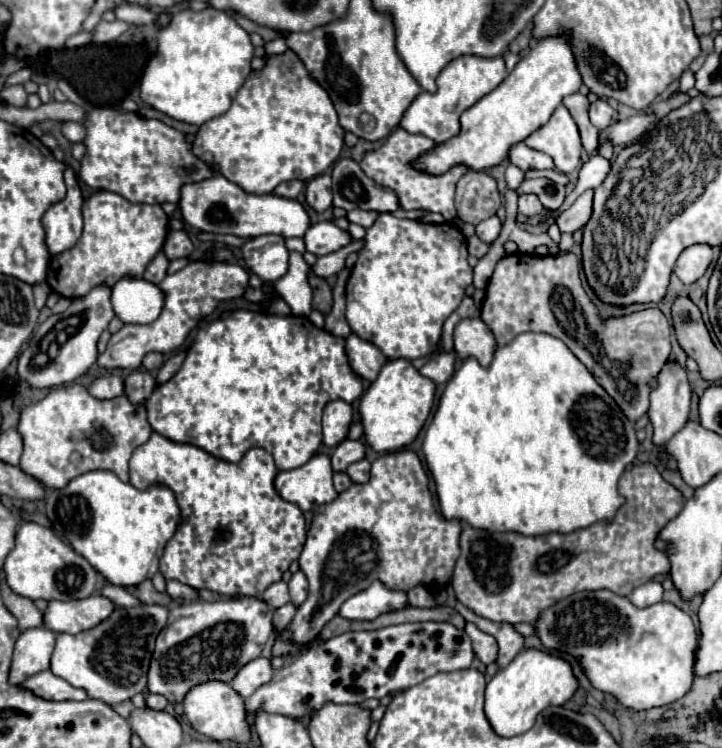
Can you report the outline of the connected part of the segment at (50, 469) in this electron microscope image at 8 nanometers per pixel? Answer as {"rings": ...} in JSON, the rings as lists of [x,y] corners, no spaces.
{"rings":[[[67,384],[61,388],[53,388],[41,402],[23,408],[17,430],[23,436],[23,444],[25,444],[19,466],[23,468],[23,472],[35,476],[35,480],[39,480],[49,490],[65,488],[67,482],[73,480],[75,476],[99,468],[107,468],[115,472],[123,482],[129,482],[129,458],[133,450],[145,444],[153,434],[147,422],[145,406],[133,406],[127,400],[127,396],[97,400],[81,384]]]}

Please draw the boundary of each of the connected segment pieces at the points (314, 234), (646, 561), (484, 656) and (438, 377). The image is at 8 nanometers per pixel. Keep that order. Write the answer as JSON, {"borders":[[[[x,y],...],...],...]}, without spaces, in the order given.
{"borders":[[[[317,222],[309,226],[309,230],[303,236],[305,246],[315,256],[331,254],[351,242],[351,236],[343,230],[339,230],[333,222]]],[[[643,464],[623,472],[619,480],[619,492],[625,496],[625,504],[619,508],[611,524],[597,522],[573,534],[545,534],[545,536],[523,536],[517,532],[489,534],[485,530],[465,526],[461,532],[461,556],[455,564],[451,582],[457,600],[469,610],[473,610],[477,616],[487,618],[491,622],[533,624],[541,610],[573,592],[607,588],[619,596],[629,596],[637,586],[653,580],[659,574],[667,574],[669,560],[663,552],[659,552],[653,546],[653,542],[657,532],[681,512],[683,508],[681,492],[661,478],[655,464]]],[[[471,622],[465,624],[465,632],[467,632],[467,636],[473,642],[475,656],[483,664],[491,664],[491,662],[497,660],[497,640],[495,640],[495,636],[491,636],[491,634],[475,628],[475,624],[471,624]]],[[[441,352],[433,356],[419,372],[431,378],[435,384],[441,384],[453,376],[453,366],[455,366],[455,352]]]]}

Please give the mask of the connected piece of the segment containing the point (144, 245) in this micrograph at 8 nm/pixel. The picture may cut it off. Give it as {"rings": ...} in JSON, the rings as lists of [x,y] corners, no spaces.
{"rings":[[[97,190],[85,200],[83,220],[85,226],[79,242],[71,250],[55,256],[49,264],[47,282],[53,292],[65,298],[85,296],[99,284],[113,286],[127,274],[141,278],[147,264],[163,248],[169,224],[169,216],[161,206],[133,204],[109,190]]]}

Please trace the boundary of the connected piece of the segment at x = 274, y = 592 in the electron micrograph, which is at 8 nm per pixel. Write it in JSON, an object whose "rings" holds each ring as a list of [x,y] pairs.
{"rings":[[[283,580],[271,584],[271,586],[265,590],[263,600],[265,600],[267,604],[271,604],[273,608],[281,608],[283,604],[287,604],[287,602],[291,600],[291,598],[289,598],[289,588],[287,588],[287,584],[285,584]]]}

